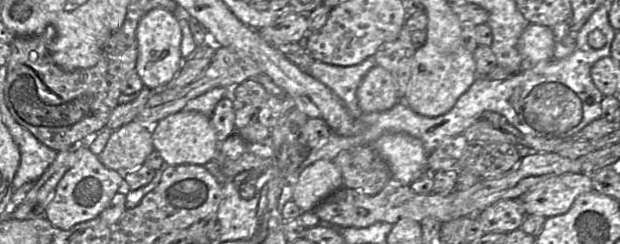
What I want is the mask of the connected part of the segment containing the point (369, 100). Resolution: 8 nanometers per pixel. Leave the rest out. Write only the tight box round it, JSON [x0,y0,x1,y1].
[357,65,400,113]

